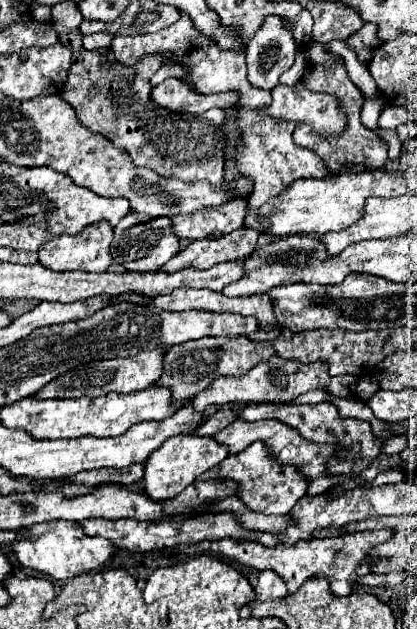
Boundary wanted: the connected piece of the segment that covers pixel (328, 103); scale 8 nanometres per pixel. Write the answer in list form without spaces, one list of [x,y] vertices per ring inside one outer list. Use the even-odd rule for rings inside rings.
[[[303,81],[293,87],[277,85],[273,89],[273,103],[267,107],[267,115],[275,115],[283,121],[311,123],[311,127],[315,127],[315,131],[321,135],[343,131],[347,123],[347,119],[343,119],[343,111],[339,111],[337,99],[331,99],[331,95],[307,91]]]

